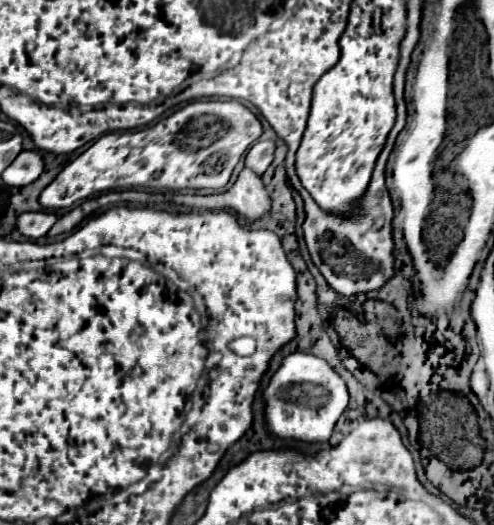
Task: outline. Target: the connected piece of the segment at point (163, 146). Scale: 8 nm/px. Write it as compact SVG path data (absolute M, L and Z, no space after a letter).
M197 100L143 130L103 134L93 146L89 146L79 158L75 158L71 164L67 164L59 172L59 176L41 192L39 204L45 210L61 210L61 208L71 208L77 204L77 200L87 200L89 196L95 196L99 192L127 190L127 188L173 190L173 192L181 192L181 190L217 192L229 184L235 164L249 150L249 146L259 140L261 134L263 134L263 126L259 118L249 108L245 108L241 102L237 100L223 100L223 102L221 100L205 100L205 102Z

